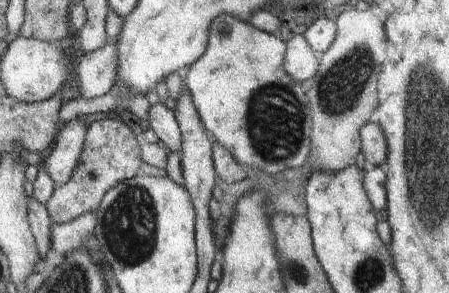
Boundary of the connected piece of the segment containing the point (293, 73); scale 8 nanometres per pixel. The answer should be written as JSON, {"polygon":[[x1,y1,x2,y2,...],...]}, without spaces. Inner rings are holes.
{"polygon":[[294,35,288,41,288,51,285,57,285,70,299,84,315,78,319,72,320,59,305,35]]}

